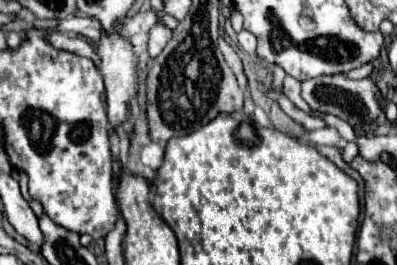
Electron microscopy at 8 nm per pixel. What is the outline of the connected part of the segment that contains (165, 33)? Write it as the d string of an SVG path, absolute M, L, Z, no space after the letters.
M162 24L154 26L154 28L150 30L150 56L156 58L156 56L164 50L164 46L168 44L170 38L172 38L172 30L170 30L170 28L166 28L166 26L162 26Z

